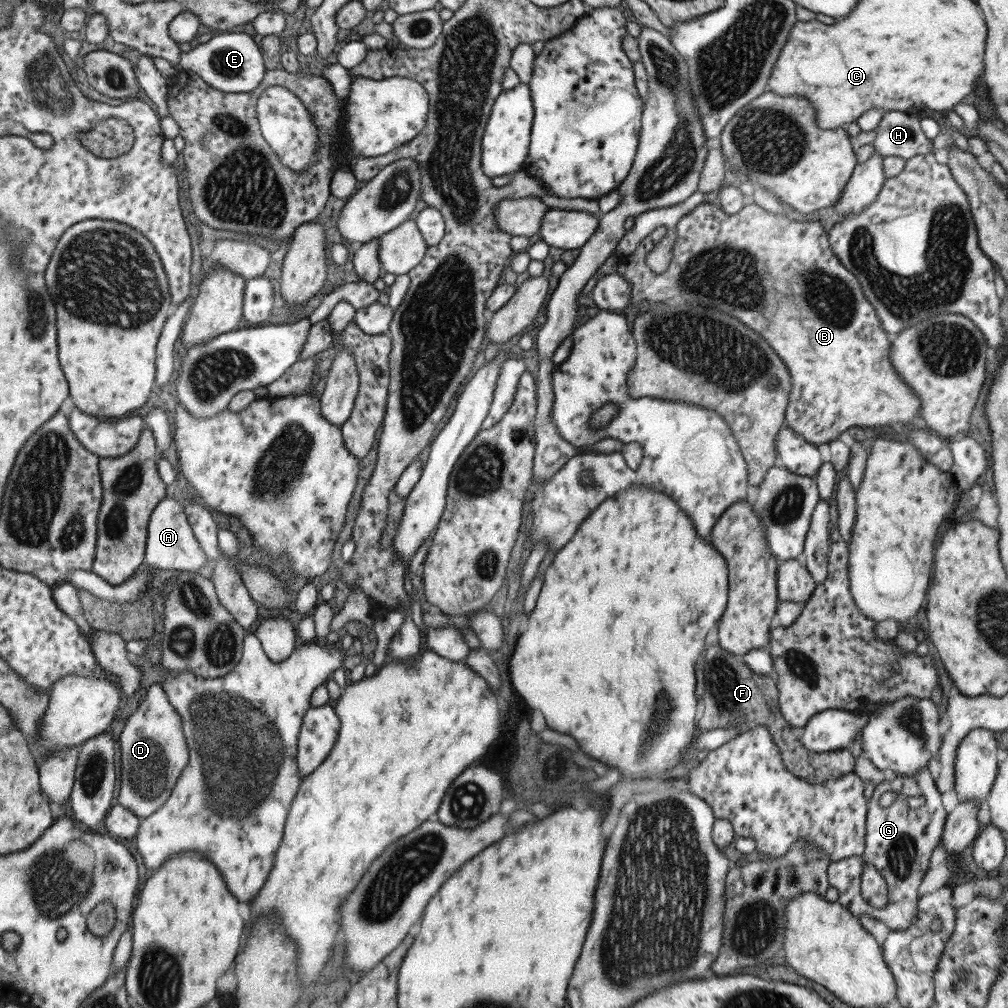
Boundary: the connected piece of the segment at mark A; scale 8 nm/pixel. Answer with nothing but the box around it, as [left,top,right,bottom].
[139,496,208,574]

